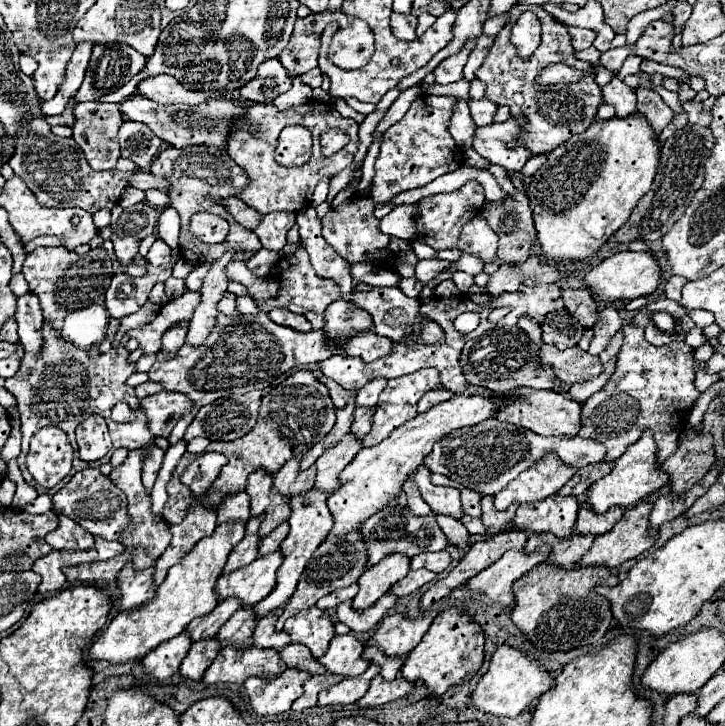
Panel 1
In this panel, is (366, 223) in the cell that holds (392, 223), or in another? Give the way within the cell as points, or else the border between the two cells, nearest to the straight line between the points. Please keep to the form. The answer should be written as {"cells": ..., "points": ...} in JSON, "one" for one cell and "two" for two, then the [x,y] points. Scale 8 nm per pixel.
{"cells":"two","points":[[379,220],[380,229],[385,234],[391,236]]}

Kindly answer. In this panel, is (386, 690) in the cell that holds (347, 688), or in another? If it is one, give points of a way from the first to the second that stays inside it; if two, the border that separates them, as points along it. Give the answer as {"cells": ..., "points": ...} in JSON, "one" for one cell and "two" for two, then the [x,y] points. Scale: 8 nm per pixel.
{"cells":"two","points":[[356,706],[357,702],[368,692],[370,681],[372,681],[372,679],[374,679],[376,675],[380,674]]}

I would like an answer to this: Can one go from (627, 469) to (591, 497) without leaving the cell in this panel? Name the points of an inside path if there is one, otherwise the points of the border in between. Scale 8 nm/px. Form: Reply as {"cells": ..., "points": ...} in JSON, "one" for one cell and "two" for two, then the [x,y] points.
{"cells":"one","points":[[616,486]]}

